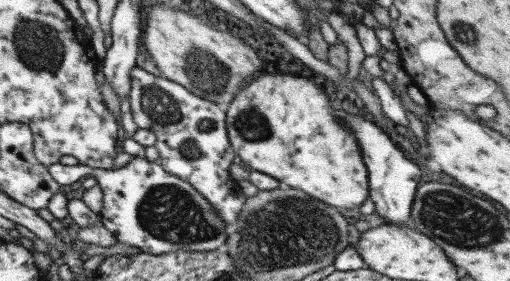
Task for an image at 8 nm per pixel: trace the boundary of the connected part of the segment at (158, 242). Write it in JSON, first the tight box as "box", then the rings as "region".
{"box":[47,154,228,256],"region":[[[139,154],[117,169],[99,169],[86,165],[52,164],[47,170],[59,184],[70,186],[84,176],[94,177],[102,189],[104,204],[100,210],[102,224],[120,242],[159,256],[183,250],[204,252],[224,249],[228,234],[226,222],[216,214],[210,202],[185,180],[172,176],[159,162]]]}

